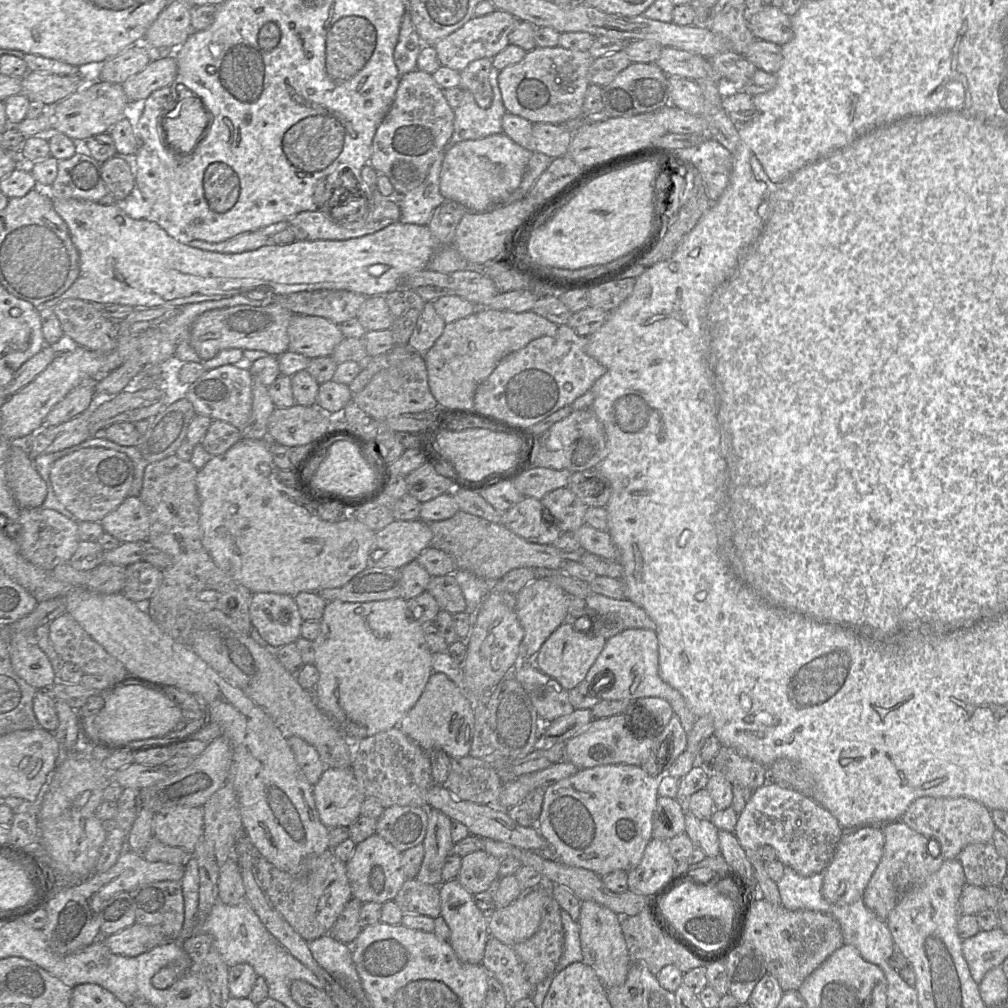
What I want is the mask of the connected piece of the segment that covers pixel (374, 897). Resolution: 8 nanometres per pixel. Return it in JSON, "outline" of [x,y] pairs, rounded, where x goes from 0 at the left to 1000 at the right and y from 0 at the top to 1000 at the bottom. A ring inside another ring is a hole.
{"outline":[[[373,826],[354,837],[347,853],[343,855],[349,891],[359,896],[374,895],[377,897],[390,893],[404,873],[398,854],[399,845]]]}

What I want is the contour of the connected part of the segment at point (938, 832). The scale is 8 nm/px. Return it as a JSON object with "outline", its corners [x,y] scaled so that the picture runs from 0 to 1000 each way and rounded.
{"outline":[[[960,791],[910,792],[896,808],[895,815],[909,825],[929,833],[938,853],[949,852],[951,846],[962,837],[983,835],[989,821],[981,802]]]}

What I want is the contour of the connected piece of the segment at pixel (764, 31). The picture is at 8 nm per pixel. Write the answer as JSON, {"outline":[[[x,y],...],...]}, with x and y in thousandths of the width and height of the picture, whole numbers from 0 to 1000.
{"outline":[[[759,5],[742,22],[750,39],[777,45],[788,37],[785,17],[774,8]]]}

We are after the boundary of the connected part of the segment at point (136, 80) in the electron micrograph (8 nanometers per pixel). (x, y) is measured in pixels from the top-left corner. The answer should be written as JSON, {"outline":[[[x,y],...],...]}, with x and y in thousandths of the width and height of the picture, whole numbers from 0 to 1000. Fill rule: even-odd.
{"outline":[[[173,55],[150,61],[141,70],[121,82],[127,101],[144,99],[154,89],[171,83],[176,70]]]}

